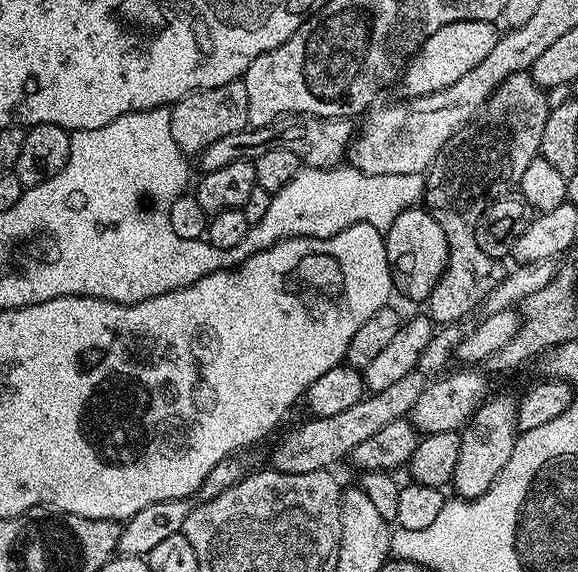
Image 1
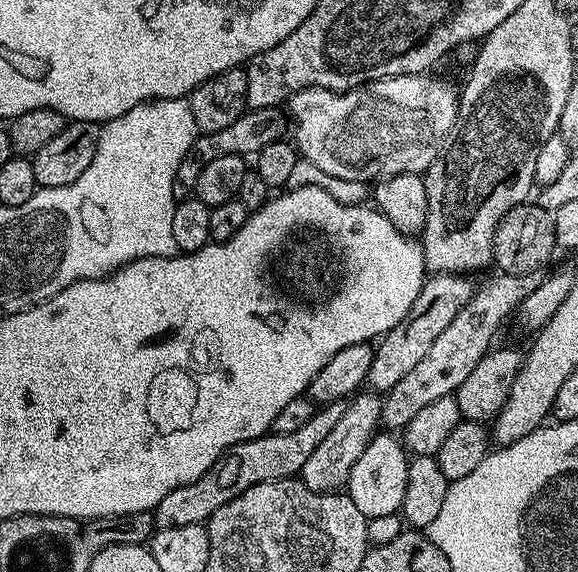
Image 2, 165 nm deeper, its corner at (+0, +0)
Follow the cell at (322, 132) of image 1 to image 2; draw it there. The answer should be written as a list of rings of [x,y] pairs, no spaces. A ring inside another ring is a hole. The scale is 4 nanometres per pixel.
[[[279,107],[246,110],[237,120],[230,122],[230,126],[224,127],[223,130],[200,132],[190,146],[190,150],[186,150],[186,154],[178,166],[178,174],[174,174],[173,197],[187,197],[196,187],[198,174],[207,164],[214,162],[214,158],[222,158],[223,156],[251,157],[259,152],[262,146],[281,139],[285,132],[286,116]]]

